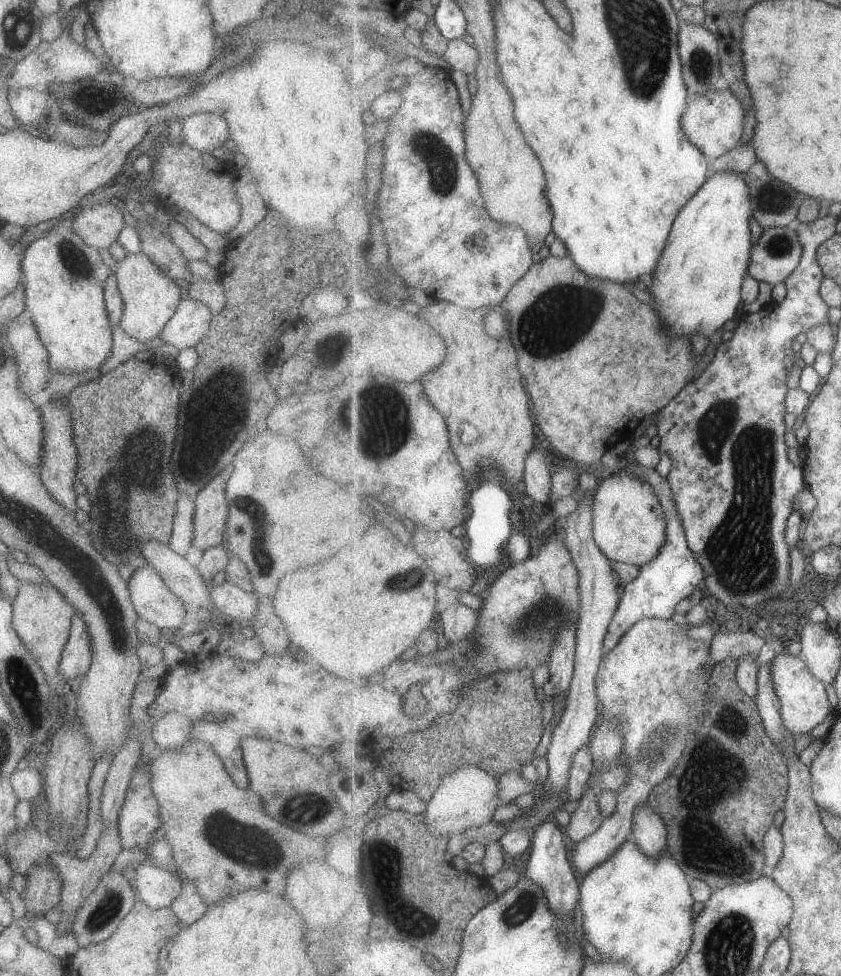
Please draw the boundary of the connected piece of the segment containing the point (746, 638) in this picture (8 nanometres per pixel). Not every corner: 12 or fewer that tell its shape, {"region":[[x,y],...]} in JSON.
{"region":[[744,627],[720,631],[712,641],[712,660],[761,652],[765,637]]}

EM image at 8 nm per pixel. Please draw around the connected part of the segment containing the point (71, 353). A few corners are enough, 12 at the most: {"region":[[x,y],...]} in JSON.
{"region":[[71,231],[22,252],[24,308],[51,373],[111,348],[115,270]]}

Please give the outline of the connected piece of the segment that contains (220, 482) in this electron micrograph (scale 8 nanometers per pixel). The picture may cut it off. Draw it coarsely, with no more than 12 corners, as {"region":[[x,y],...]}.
{"region":[[229,464],[193,496],[192,545],[223,544]]}

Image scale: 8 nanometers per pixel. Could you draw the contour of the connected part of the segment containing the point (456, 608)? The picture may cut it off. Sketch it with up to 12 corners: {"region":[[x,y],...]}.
{"region":[[454,600],[441,615],[449,646],[478,625],[477,610]]}

